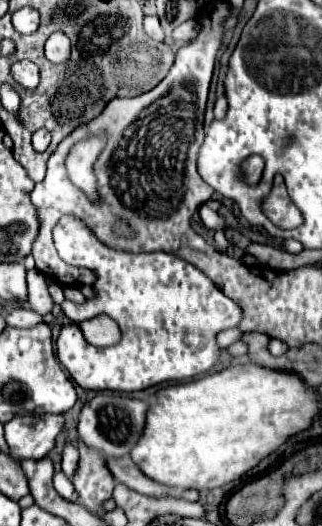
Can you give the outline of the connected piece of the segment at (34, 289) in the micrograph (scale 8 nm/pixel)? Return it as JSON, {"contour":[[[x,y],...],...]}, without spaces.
{"contour":[[[29,271],[27,273],[27,285],[29,285],[29,305],[33,311],[47,315],[53,309],[53,299],[47,291],[47,283],[45,277],[39,271]]]}

